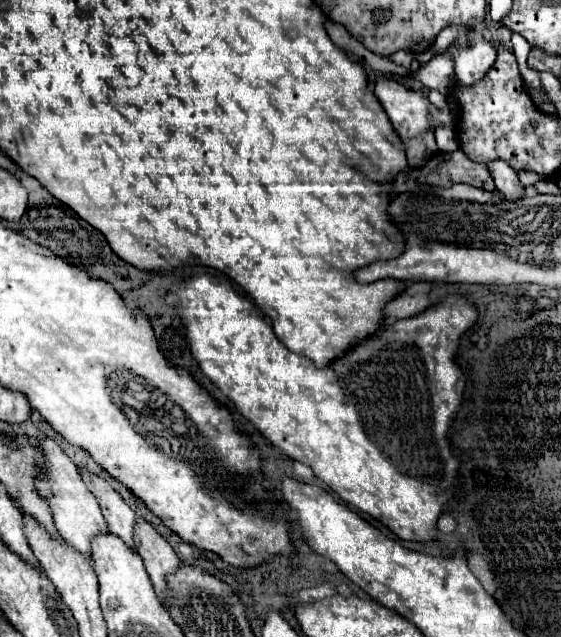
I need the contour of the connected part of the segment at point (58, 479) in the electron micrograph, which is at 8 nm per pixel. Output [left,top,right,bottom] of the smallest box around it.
[36,439,108,563]

